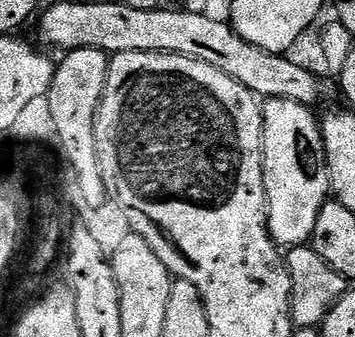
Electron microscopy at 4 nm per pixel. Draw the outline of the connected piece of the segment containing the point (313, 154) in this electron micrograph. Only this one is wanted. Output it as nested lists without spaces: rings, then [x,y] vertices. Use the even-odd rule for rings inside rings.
[[[269,99],[263,104],[262,110],[264,112],[264,184],[266,185],[266,197],[268,198],[268,232],[272,234],[272,239],[277,247],[281,249],[302,247],[311,240],[314,225],[318,221],[318,213],[322,209],[322,205],[329,202],[332,186],[328,176],[328,166],[326,165],[326,149],[320,132],[320,119],[317,116],[312,116],[314,114],[313,108],[303,107],[298,101],[290,101],[289,99]]]

